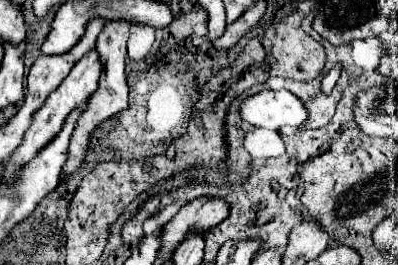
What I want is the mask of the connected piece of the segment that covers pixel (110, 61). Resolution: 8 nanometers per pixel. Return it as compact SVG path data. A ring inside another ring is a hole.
M109 20L103 28L103 32L97 38L97 50L101 54L101 80L99 80L99 88L95 92L95 96L91 96L89 100L89 108L83 112L83 116L77 122L77 128L73 132L71 138L71 146L69 146L69 158L61 170L61 180L65 180L69 174L73 174L75 170L81 168L85 152L87 152L87 144L89 144L89 136L95 130L95 126L103 120L107 120L109 116L119 114L123 108L127 108L127 100L129 100L129 86L127 86L127 76L125 76L125 54L127 54L127 38L129 38L129 26L127 20Z

